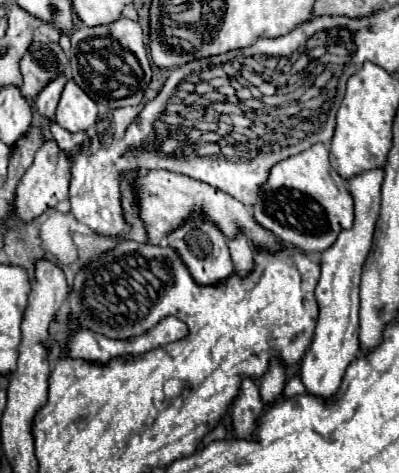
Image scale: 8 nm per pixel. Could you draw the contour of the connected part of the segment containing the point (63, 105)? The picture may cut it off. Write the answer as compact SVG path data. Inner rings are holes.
M70 79L62 91L54 121L70 133L94 131L94 125L98 121L98 107Z

